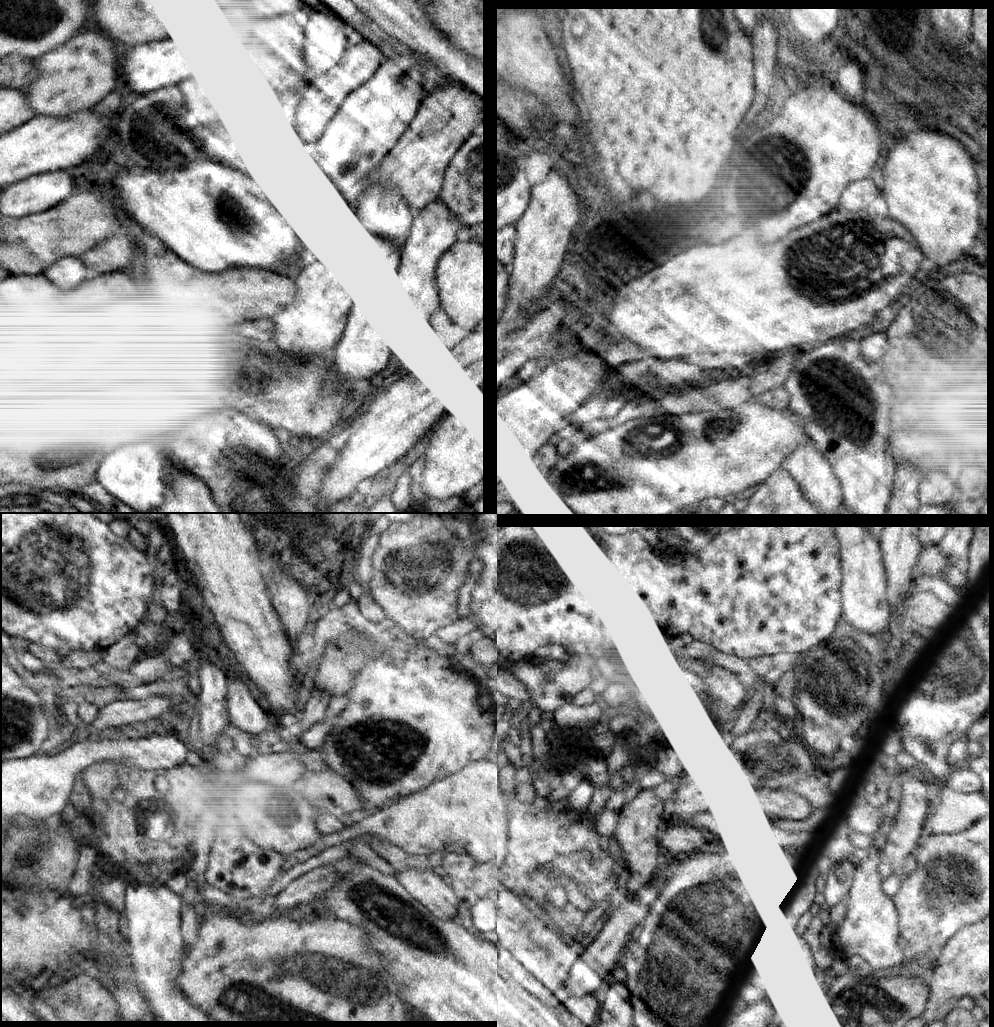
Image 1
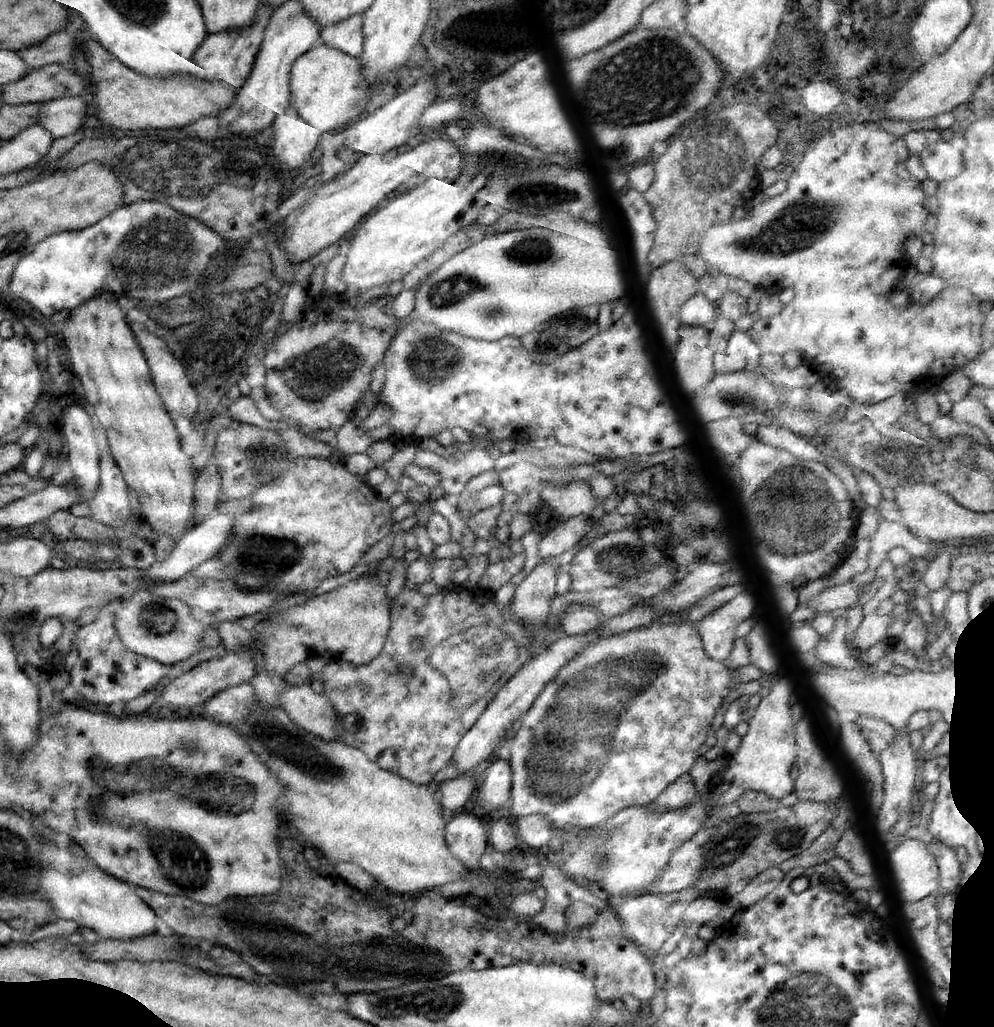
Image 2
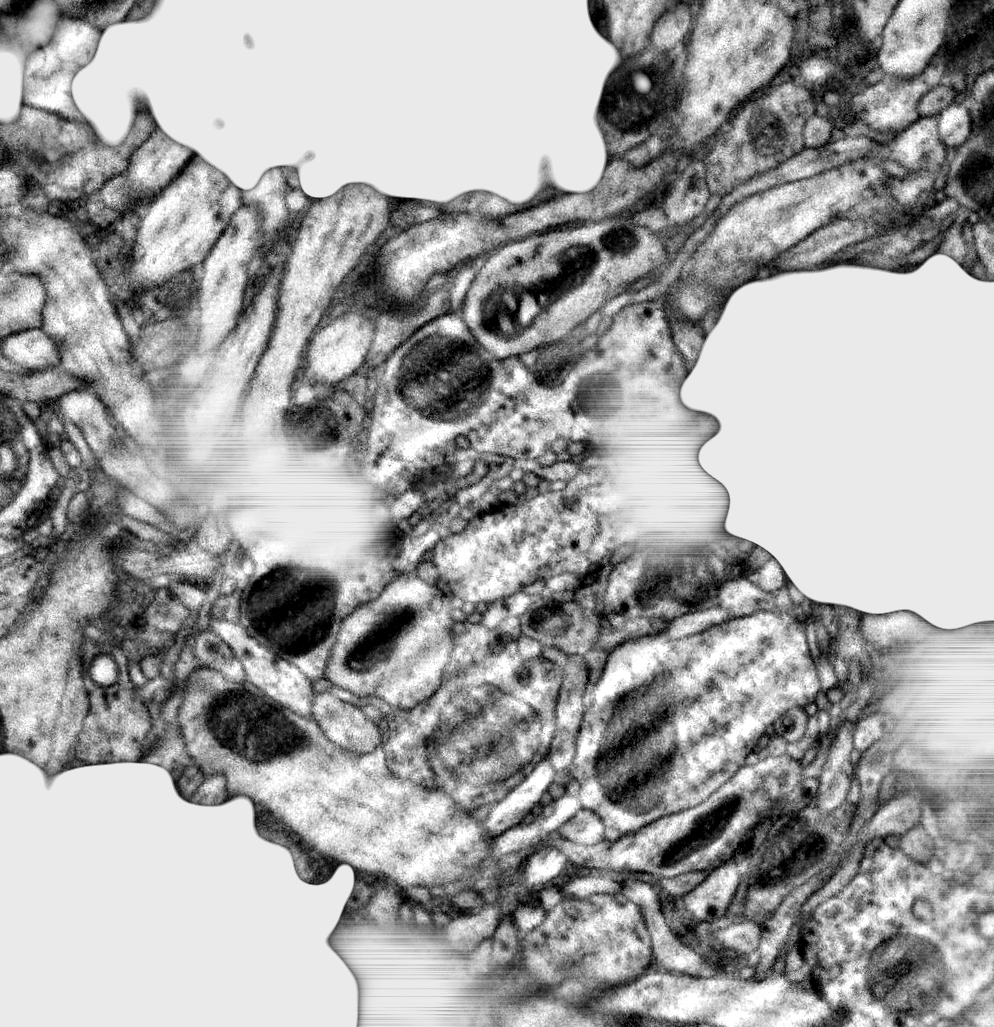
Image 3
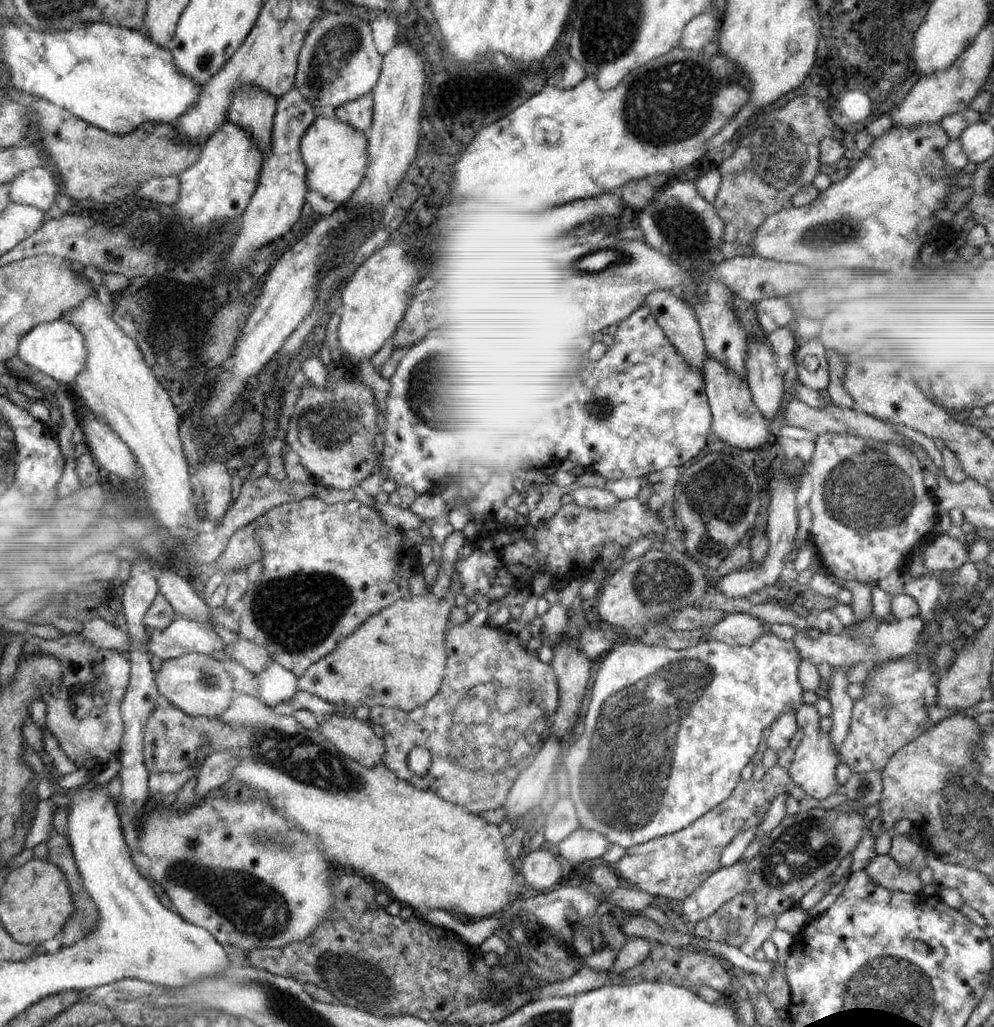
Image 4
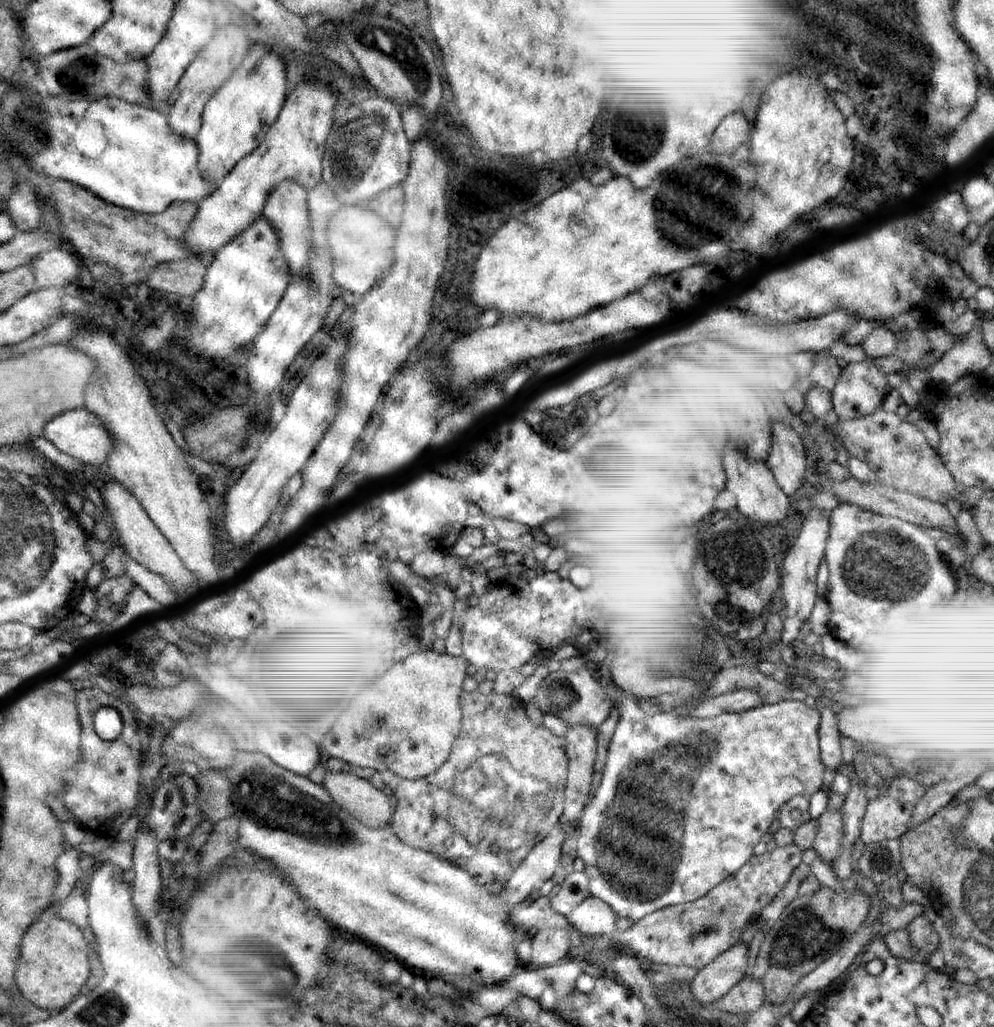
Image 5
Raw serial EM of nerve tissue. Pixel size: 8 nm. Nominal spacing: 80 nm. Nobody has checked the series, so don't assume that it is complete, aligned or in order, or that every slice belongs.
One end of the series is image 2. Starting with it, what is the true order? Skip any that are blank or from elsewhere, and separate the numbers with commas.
2, 1, 4, 5, 3

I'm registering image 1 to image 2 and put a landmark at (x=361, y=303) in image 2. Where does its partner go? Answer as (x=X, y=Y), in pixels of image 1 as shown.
(x=448, y=501)

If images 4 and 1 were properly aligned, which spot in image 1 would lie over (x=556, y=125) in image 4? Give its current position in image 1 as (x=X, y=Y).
(x=701, y=283)

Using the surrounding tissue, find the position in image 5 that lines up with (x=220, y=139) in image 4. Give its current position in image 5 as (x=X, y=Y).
(x=252, y=225)

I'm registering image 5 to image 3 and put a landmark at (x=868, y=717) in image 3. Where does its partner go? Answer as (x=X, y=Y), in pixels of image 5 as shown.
(x=874, y=813)

